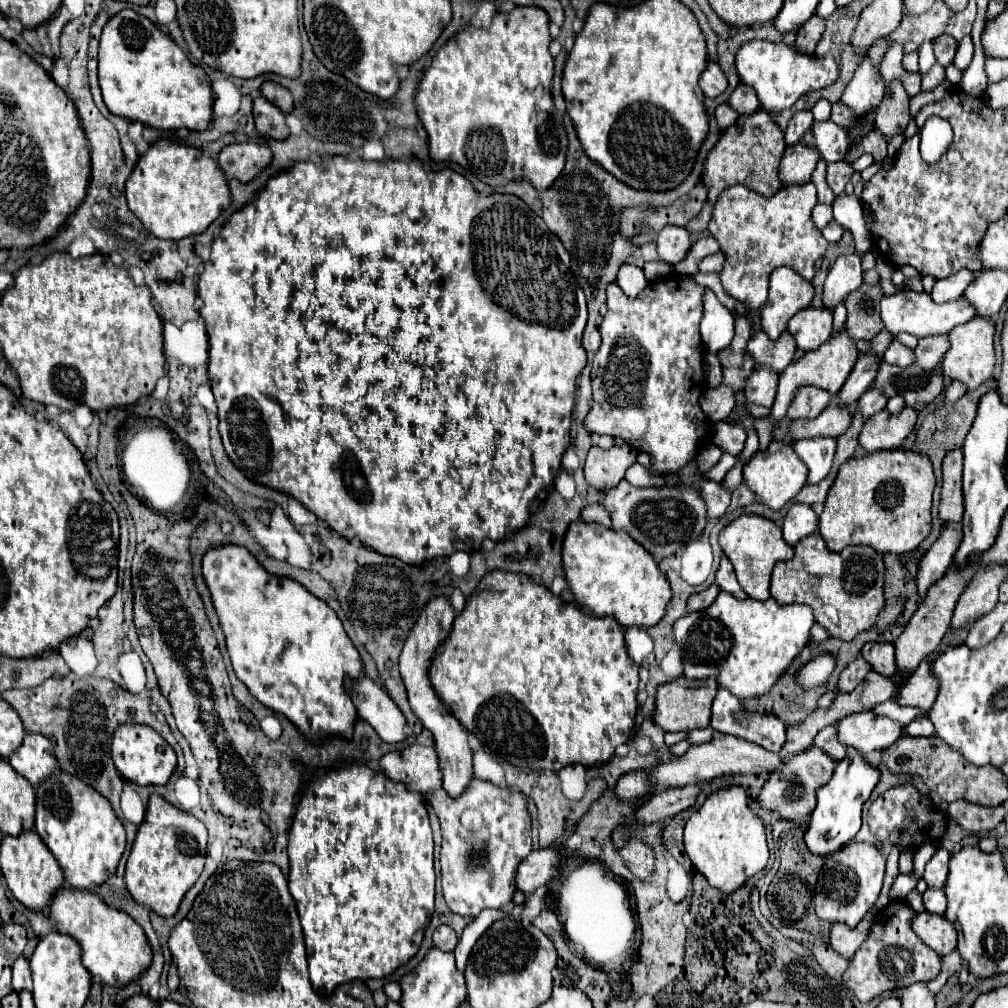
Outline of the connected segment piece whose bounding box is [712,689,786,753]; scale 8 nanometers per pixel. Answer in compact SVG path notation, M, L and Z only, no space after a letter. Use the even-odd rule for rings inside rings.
M718 689L712 703L712 729L752 741L766 751L780 753L786 743L786 725L774 715L744 715L730 691Z

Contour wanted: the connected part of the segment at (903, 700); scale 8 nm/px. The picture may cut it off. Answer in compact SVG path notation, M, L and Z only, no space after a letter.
M928 661L920 663L916 673L908 679L908 683L904 683L904 687L894 697L894 701L900 707L916 707L922 713L928 713L932 709L934 699L936 699L936 683L932 683L932 671Z

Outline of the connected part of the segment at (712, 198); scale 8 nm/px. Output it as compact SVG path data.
M756 111L752 115L740 115L734 125L730 125L718 143L710 149L706 161L704 161L704 173L702 173L702 185L708 189L708 203L704 203L702 211L688 221L686 229L690 235L702 235L708 229L708 221L712 217L712 209L722 195L724 189L732 185L746 185L750 191L762 195L762 197L772 197L782 185L778 179L778 165L780 157L784 155L786 143L784 143L784 133L780 127L772 121L772 117L764 111Z

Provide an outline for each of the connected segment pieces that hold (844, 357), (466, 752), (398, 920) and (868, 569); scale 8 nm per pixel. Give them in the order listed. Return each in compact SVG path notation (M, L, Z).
M844 331L840 335L836 335L836 337L832 337L828 343L824 343L820 349L808 351L796 363L790 363L778 377L778 393L776 393L776 401L772 405L772 411L764 417L754 418L754 425L759 436L757 451L764 451L768 447L775 425L782 417L786 417L786 411L788 411L788 407L790 407L790 403L794 399L794 393L800 387L814 385L814 387L822 387L822 389L830 391L832 395L836 395L836 391L840 391L840 383L844 383L844 379L848 377L848 371L852 371L854 363L856 363L856 343L850 341Z
M438 595L422 607L414 627L410 629L410 633L404 641L402 653L400 653L400 675L402 675L402 681L406 685L408 701L410 701L410 707L414 711L414 715L422 721L422 725L426 729L430 729L434 733L434 745L436 745L436 751L440 755L440 763L444 765L444 779L442 779L444 781L444 791L450 797L456 799L468 789L470 781L474 779L472 749L468 745L468 733L462 729L458 719L440 703L440 699L436 697L436 693L430 685L430 679L428 679L430 659L438 651L442 641L448 637L454 617L456 617L454 607L452 607L452 603L446 595Z
M296 763L296 769L302 771L302 783L304 787L310 787L310 791L302 791L302 797L298 801L298 809L290 827L288 837L288 857L290 857L290 875L288 885L290 893L298 907L298 917L304 931L306 941L306 957L308 957L308 969L310 969L310 981L316 993L320 995L332 995L332 991L346 981L366 981L372 977L384 977L390 975L398 965L406 963L418 949L424 937L424 931L430 923L430 917L434 913L434 841L432 841L432 829L428 821L428 809L426 801L420 793L412 793L406 789L404 783L394 783L386 777L384 771L374 771L364 763L345 764L344 767L330 769L324 775L316 775L314 771L308 771L304 763Z
M814 533L796 543L792 561L776 563L770 581L770 595L782 605L810 605L816 623L822 625L830 633L830 637L852 641L858 633L870 629L876 623L876 615L884 607L882 585L884 563L878 551L860 545L846 547L842 553L834 553L826 547L820 533Z

